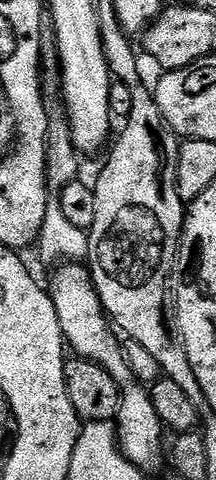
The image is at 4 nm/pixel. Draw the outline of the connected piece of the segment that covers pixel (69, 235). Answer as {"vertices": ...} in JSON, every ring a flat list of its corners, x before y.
{"vertices":[[46,91,43,96,45,102,45,116,49,121,49,134,46,135,46,156,47,156,47,200,45,219,42,222,41,234,37,241,37,249,41,260,45,264,56,265,64,260,81,260,88,252,87,232,75,226,62,213,60,192,61,190,76,181,79,172,79,153,72,142,72,130,69,126,67,107,60,91]]}

